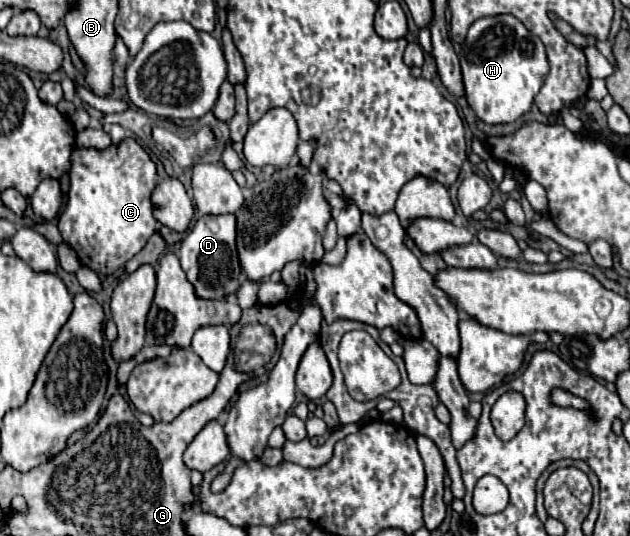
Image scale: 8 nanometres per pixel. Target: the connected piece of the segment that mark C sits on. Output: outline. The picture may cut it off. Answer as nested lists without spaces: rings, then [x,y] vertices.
[[[126,137],[120,145],[110,145],[106,149],[74,149],[70,157],[70,191],[62,213],[58,215],[58,229],[62,239],[78,253],[82,265],[90,267],[100,275],[112,275],[120,271],[156,231],[152,193],[158,187],[156,163],[138,145],[136,139]]]

